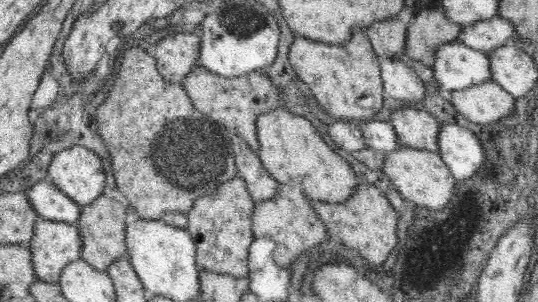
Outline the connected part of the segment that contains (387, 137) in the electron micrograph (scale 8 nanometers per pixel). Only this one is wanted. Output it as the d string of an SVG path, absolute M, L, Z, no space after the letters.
M363 120L357 123L361 134L363 134L363 138L365 138L365 143L369 148L389 153L389 151L395 151L395 149L401 149L401 147L405 146L399 140L395 128L393 128L393 125L389 121L368 122L368 120Z

